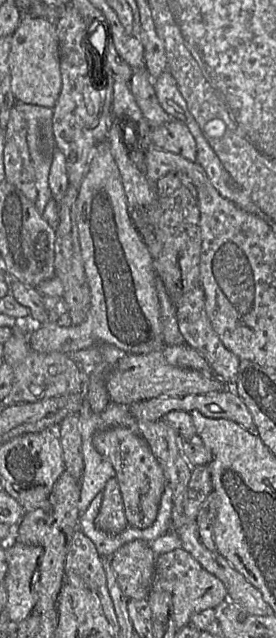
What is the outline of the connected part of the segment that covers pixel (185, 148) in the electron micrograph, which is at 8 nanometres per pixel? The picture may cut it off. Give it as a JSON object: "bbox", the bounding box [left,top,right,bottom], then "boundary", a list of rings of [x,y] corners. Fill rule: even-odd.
{"bbox":[151,119,196,163],"boundary":[[[173,119],[153,128],[151,141],[155,148],[178,154],[193,163],[196,161],[196,141],[189,128],[182,121]]]}

